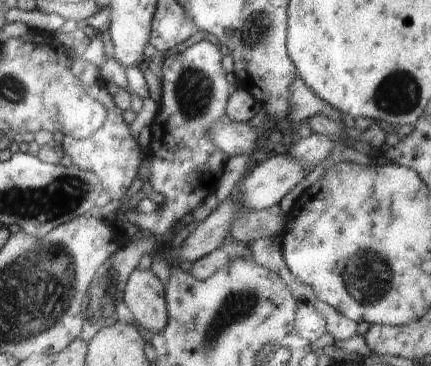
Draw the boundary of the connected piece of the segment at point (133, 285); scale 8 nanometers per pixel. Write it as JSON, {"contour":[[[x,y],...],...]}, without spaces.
{"contour":[[[135,269],[124,288],[127,304],[135,324],[143,332],[161,332],[168,321],[166,292],[163,283],[151,269]]]}

